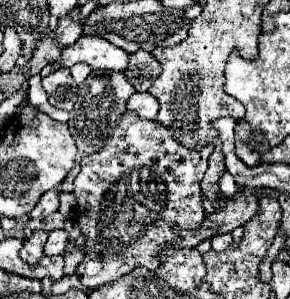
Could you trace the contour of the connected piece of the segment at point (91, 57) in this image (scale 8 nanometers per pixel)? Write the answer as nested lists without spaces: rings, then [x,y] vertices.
[[[81,36],[73,46],[61,50],[59,60],[45,66],[40,75],[48,76],[52,72],[53,64],[61,64],[65,68],[75,66],[77,62],[87,62],[93,70],[117,70],[125,72],[129,64],[129,54],[123,48],[97,38],[97,36]]]

